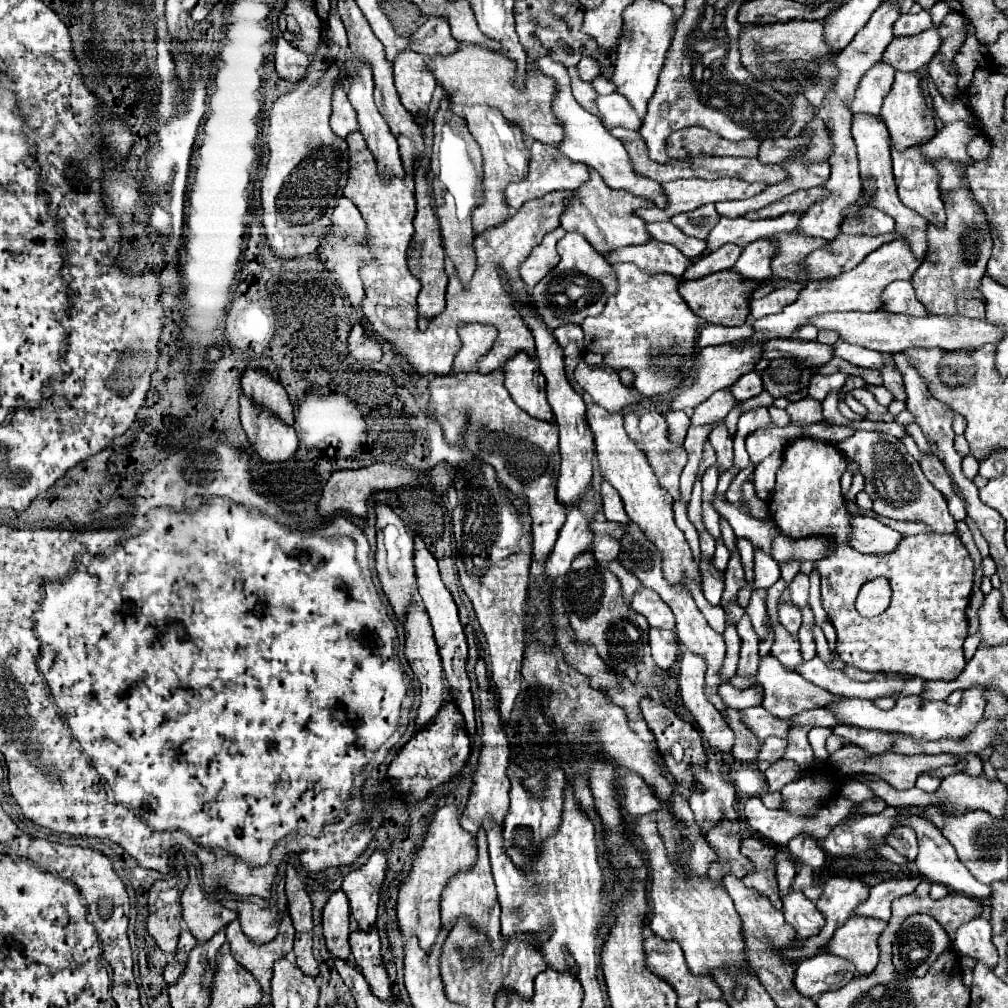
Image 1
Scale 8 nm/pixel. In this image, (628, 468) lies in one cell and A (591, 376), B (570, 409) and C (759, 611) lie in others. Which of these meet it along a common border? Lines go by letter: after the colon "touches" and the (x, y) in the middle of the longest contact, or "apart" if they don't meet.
A: touches (606, 409)
B: touches (591, 431)
C: apart

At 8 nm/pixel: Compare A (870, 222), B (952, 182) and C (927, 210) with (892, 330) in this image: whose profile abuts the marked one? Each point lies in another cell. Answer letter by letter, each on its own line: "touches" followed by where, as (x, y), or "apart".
A: apart
B: touches (956, 316)
C: apart

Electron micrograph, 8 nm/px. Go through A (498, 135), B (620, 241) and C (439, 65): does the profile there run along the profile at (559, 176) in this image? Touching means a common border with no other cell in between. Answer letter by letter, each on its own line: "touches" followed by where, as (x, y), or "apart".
A: touches (508, 185)
B: touches (585, 182)
C: touches (543, 143)

